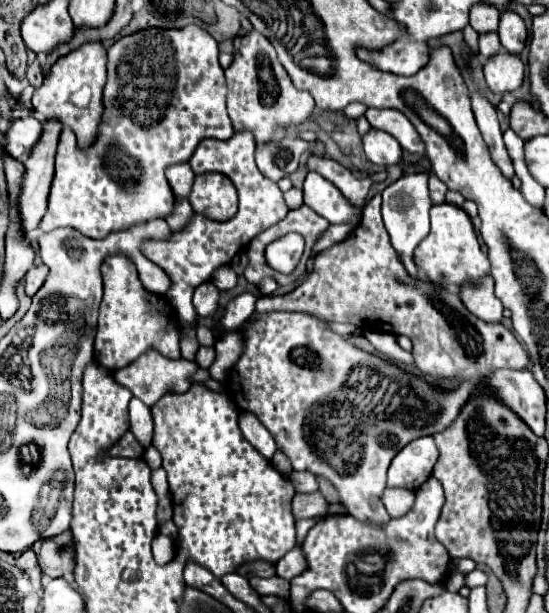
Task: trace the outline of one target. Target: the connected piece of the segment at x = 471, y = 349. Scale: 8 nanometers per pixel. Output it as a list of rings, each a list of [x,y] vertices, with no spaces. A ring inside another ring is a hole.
[[[381,194],[373,196],[361,216],[361,222],[355,226],[355,230],[349,234],[347,240],[341,244],[335,244],[321,252],[315,258],[313,270],[307,274],[305,282],[301,282],[295,290],[287,294],[277,296],[265,296],[257,300],[255,314],[265,312],[305,312],[313,314],[331,322],[351,322],[359,326],[361,330],[381,330],[381,332],[397,332],[405,334],[413,342],[413,360],[415,366],[421,368],[421,374],[429,382],[439,382],[441,378],[457,376],[457,380],[475,378],[475,376],[487,376],[495,372],[497,368],[513,368],[521,370],[527,368],[529,358],[527,352],[521,348],[517,338],[499,322],[483,322],[481,318],[473,316],[463,302],[459,300],[457,288],[451,292],[445,286],[435,286],[429,280],[415,280],[409,276],[405,266],[401,264],[399,256],[393,252],[393,246],[389,244],[389,234],[385,232],[385,226],[381,224]]]

